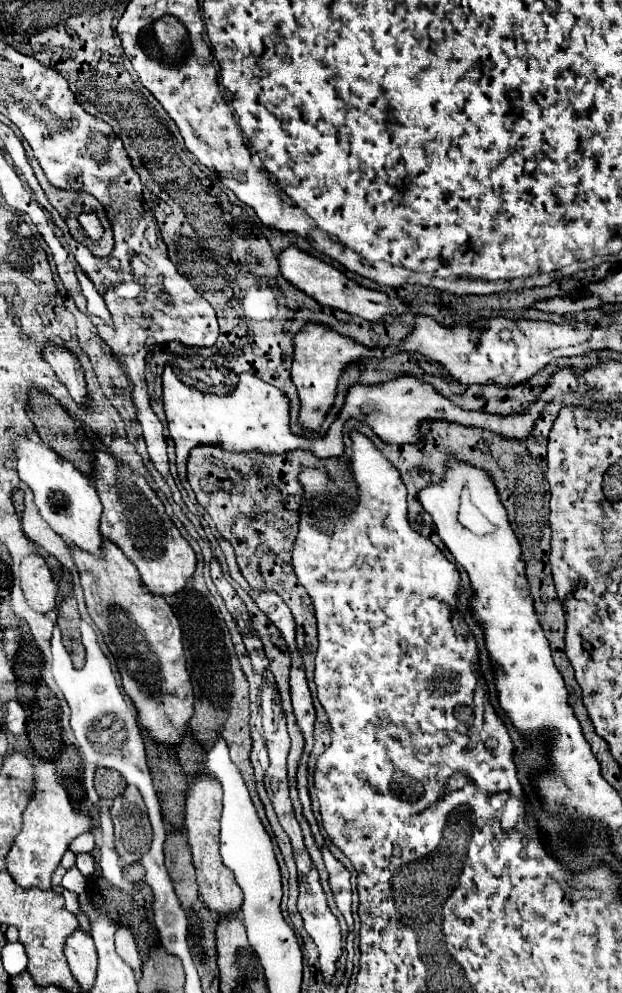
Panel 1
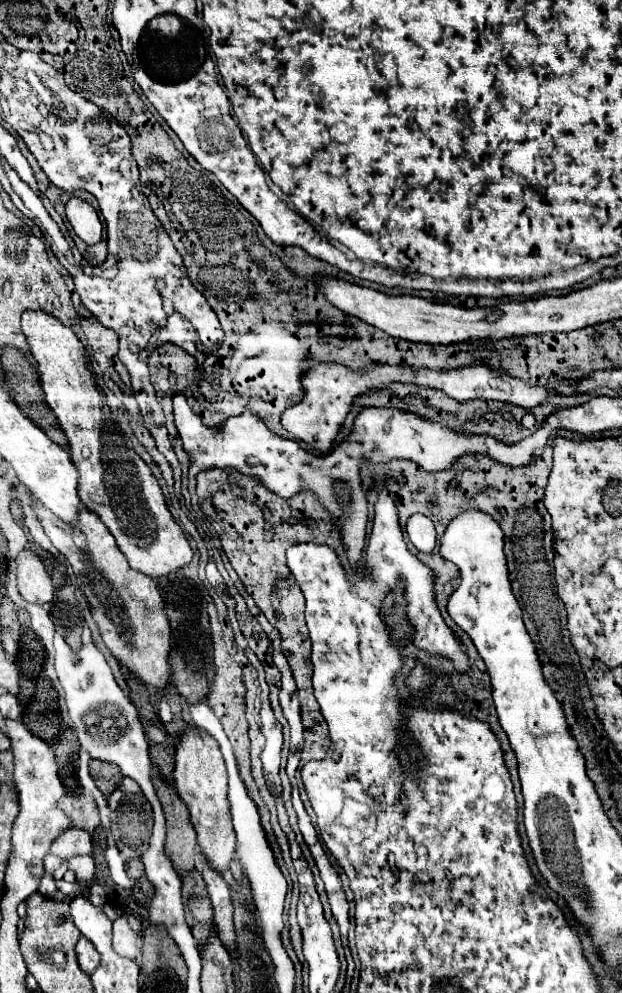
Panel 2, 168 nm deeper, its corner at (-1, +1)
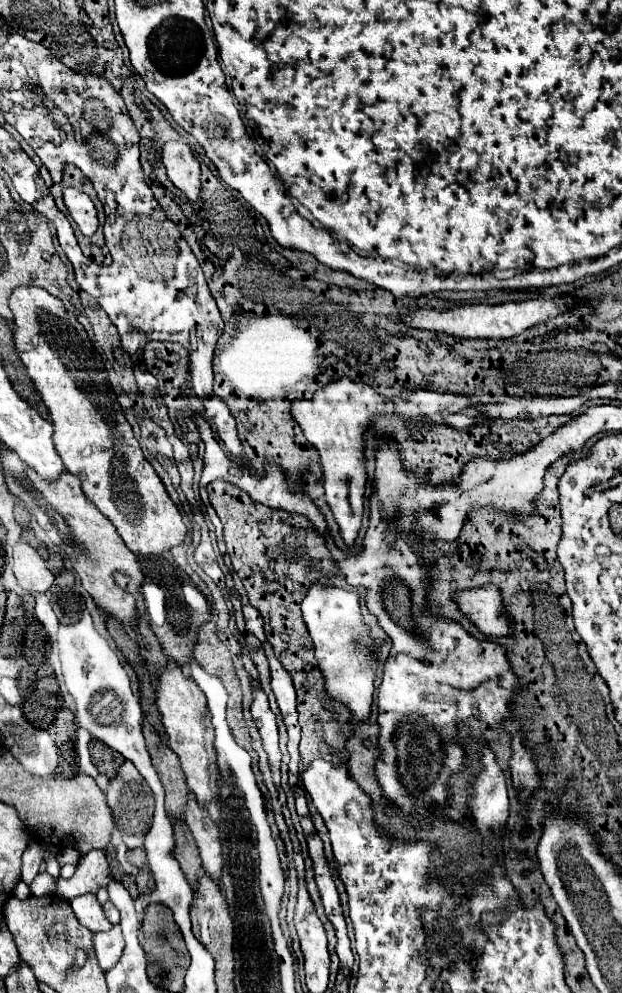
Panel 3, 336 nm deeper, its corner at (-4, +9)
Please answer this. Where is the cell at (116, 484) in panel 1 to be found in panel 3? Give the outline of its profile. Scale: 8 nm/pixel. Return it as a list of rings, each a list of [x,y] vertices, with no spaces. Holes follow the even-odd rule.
[[[17,287],[11,295],[9,307],[15,315],[13,339],[19,357],[25,363],[27,373],[35,383],[37,391],[41,393],[41,399],[47,405],[55,425],[55,449],[59,451],[67,471],[81,481],[87,499],[91,499],[99,507],[99,511],[115,525],[125,545],[137,555],[161,555],[163,551],[169,551],[171,547],[183,543],[187,527],[183,525],[181,513],[167,495],[159,475],[145,459],[139,441],[135,439],[133,429],[123,415],[123,409],[117,403],[111,383],[107,381],[107,369],[103,367],[103,359],[99,351],[93,347],[83,325],[77,321],[75,315],[71,315],[63,307],[63,303],[57,297],[49,295],[39,287]]]

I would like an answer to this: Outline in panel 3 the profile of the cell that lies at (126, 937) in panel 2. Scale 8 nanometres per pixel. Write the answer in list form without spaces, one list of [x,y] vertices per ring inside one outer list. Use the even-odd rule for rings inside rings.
[[[113,925],[111,931],[107,933],[95,933],[93,937],[93,947],[95,947],[95,955],[99,961],[99,967],[103,971],[111,969],[123,953],[123,935],[121,935],[121,927]]]

